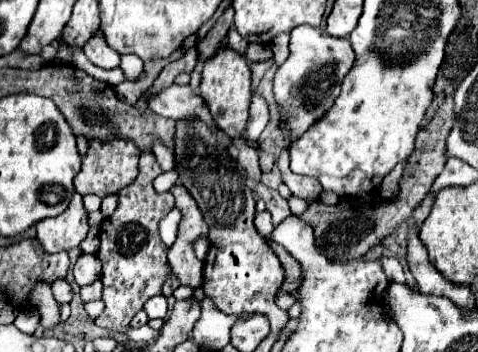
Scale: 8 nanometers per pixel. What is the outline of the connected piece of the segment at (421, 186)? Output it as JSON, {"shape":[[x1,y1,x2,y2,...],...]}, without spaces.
{"shape":[[447,95,445,103,437,109,433,121,425,129,425,133,417,133,415,151,409,157,409,165,405,167,403,179,401,179,401,191,399,195,385,207,375,207,373,211,355,211,355,209,343,209,339,205,325,205,321,201,313,201,307,211,303,213,303,219,313,227,315,231,315,247,331,261,351,261,363,257,371,247,381,243,387,235,391,235,399,223,407,221,417,205,423,201,423,197,429,193,433,181,443,171,445,165,445,139,455,121,453,113,453,97]]}

